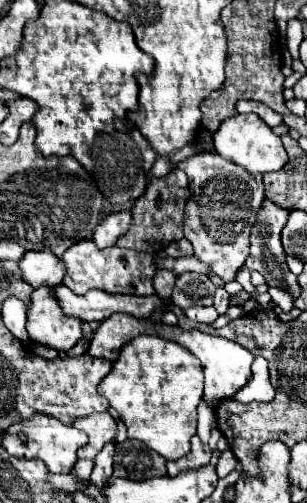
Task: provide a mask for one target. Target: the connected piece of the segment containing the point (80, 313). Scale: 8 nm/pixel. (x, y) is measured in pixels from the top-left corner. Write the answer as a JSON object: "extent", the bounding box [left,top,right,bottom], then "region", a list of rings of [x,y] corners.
{"extent":[51,285,165,323],"region":[[[65,285],[51,287],[51,293],[55,293],[55,299],[59,301],[65,315],[71,315],[83,321],[99,321],[99,323],[103,319],[109,319],[115,313],[129,313],[137,319],[147,319],[155,309],[165,305],[165,301],[161,301],[157,295],[151,295],[151,297],[111,295],[97,289],[85,295],[75,295]]]}

